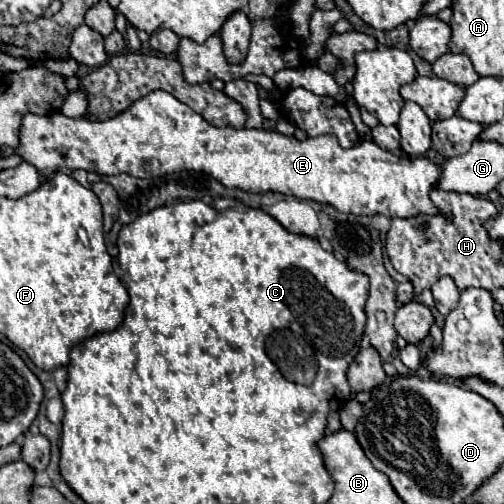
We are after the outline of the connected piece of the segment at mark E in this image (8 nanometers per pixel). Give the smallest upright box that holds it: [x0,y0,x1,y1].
[17,90,439,218]

